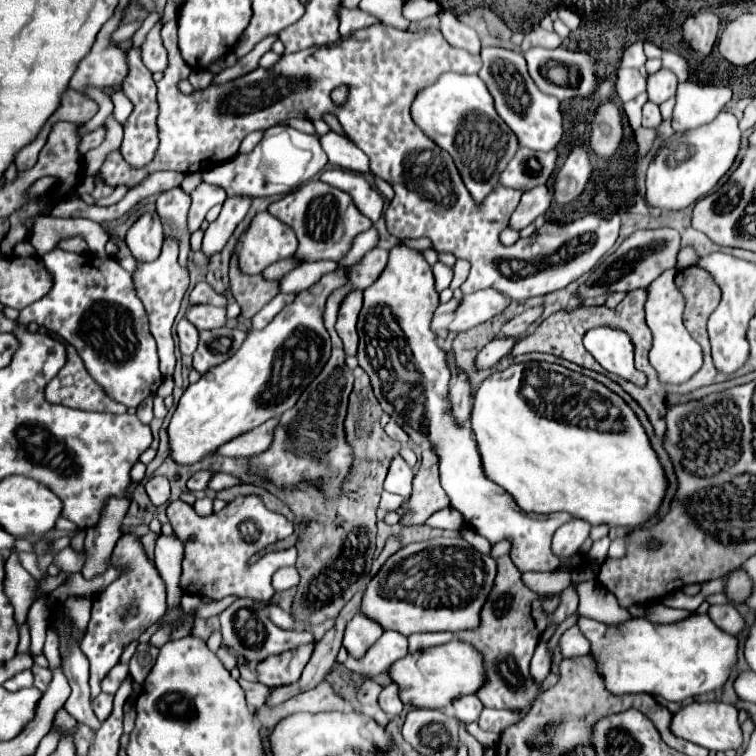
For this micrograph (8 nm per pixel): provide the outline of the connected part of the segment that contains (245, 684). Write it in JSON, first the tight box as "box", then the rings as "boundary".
{"box":[239,679,269,707],"boundary":[[[239,679],[239,685],[243,687],[243,691],[245,691],[245,699],[247,699],[247,705],[249,707],[261,707],[263,703],[265,703],[265,699],[267,699],[267,695],[269,695],[269,687],[267,685],[263,685],[263,683],[249,683],[249,681],[245,681],[245,679]]]}

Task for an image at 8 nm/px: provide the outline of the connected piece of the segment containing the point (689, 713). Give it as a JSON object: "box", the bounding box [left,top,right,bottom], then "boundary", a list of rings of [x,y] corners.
{"box":[669,701,743,751],"boundary":[[[693,701],[689,705],[683,705],[677,713],[673,713],[669,729],[675,737],[701,745],[709,751],[727,751],[727,749],[737,751],[743,743],[741,727],[737,721],[737,709],[721,701]]]}

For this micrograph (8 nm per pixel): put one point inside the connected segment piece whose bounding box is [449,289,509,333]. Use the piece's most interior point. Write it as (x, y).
(477, 308)

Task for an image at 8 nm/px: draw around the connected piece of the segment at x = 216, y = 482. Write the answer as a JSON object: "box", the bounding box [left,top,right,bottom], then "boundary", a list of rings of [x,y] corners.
{"box":[211,473,243,491],"boundary":[[[215,473],[213,481],[211,481],[211,489],[213,491],[221,491],[221,489],[227,489],[227,487],[233,487],[233,485],[241,485],[243,481],[239,477],[233,477],[229,473]]]}

